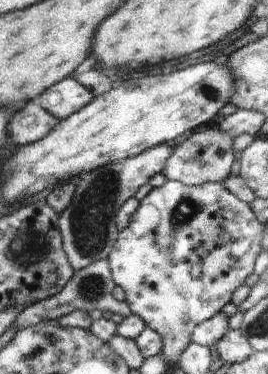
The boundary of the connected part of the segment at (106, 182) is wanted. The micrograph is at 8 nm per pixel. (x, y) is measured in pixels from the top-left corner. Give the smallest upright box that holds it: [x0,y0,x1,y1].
[57,144,172,271]

